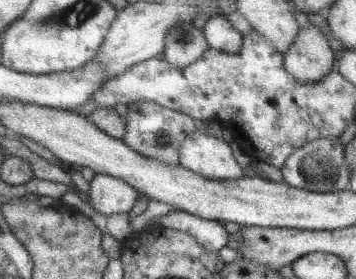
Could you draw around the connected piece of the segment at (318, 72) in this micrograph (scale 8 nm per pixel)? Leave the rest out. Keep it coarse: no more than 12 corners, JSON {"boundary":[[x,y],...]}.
{"boundary":[[323,29],[299,30],[284,58],[300,83],[314,83],[336,66]]}

